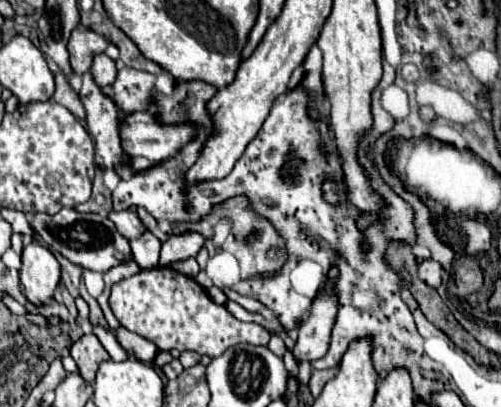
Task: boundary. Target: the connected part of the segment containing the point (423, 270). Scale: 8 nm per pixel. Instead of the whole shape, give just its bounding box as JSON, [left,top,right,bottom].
[419,260,443,288]

